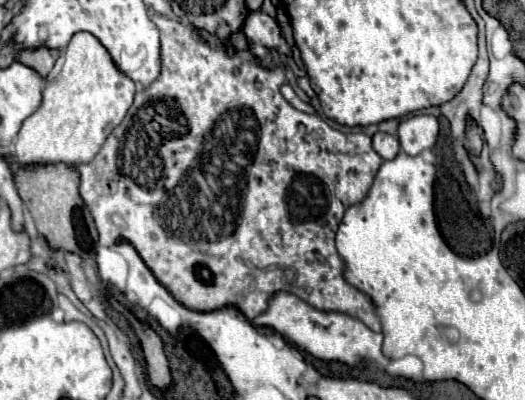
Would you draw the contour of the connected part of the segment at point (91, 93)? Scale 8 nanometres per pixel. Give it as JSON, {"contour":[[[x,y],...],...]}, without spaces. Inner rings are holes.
{"contour":[[[76,33],[49,73],[40,107],[16,135],[18,165],[30,163],[88,163],[100,145],[128,113],[136,83],[114,67],[110,53],[92,33]]]}

